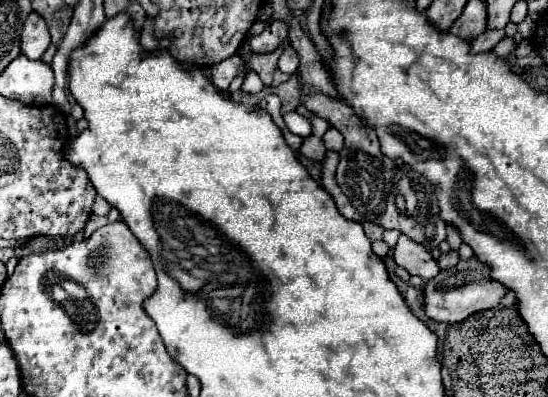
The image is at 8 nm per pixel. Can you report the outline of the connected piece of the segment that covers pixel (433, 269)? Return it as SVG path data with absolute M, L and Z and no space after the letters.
M405 235L399 237L393 249L393 259L399 267L407 269L409 275L419 275L423 277L423 281L433 279L439 273L439 265L431 257L431 253L425 247L419 247L419 243L407 239Z

